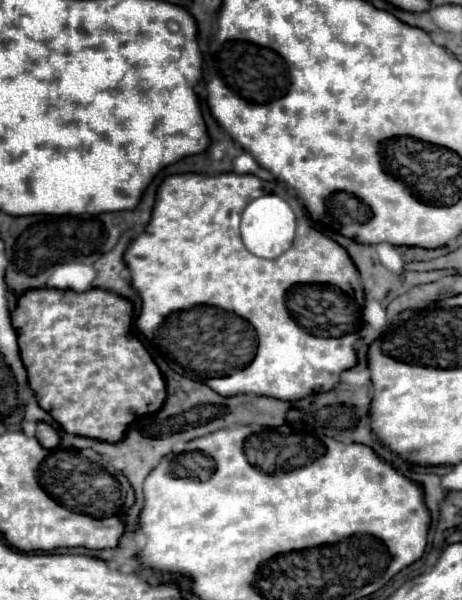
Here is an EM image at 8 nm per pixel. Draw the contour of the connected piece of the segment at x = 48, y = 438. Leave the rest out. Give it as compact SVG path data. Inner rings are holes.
M38 423L36 425L36 439L40 441L40 445L44 445L46 449L54 449L60 445L60 435L58 431L48 425L48 423Z

